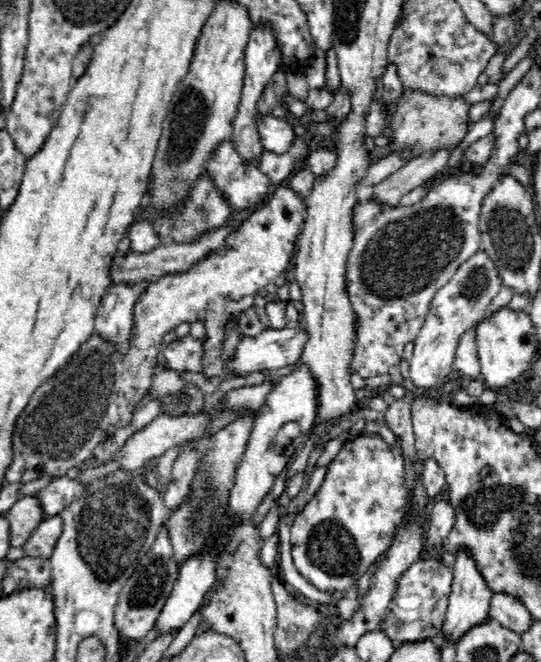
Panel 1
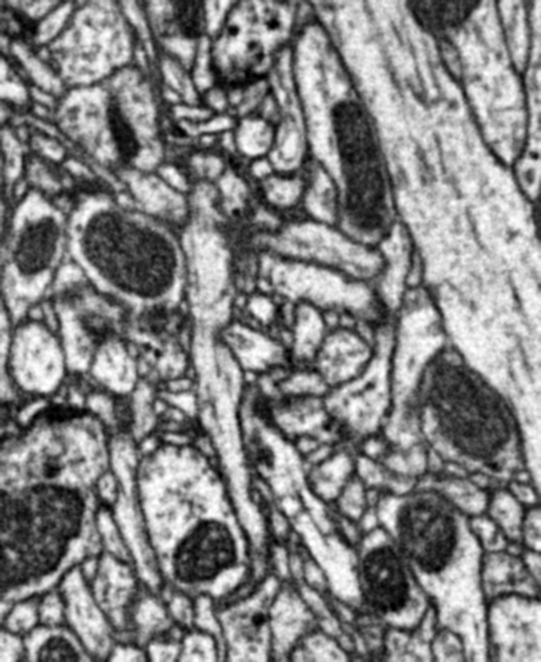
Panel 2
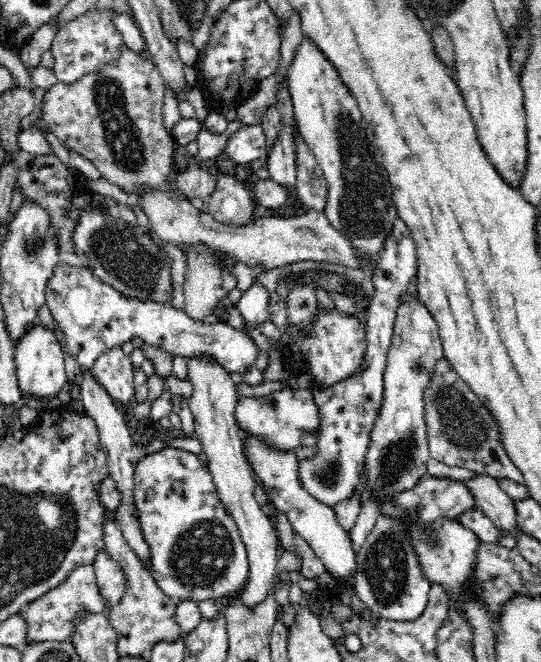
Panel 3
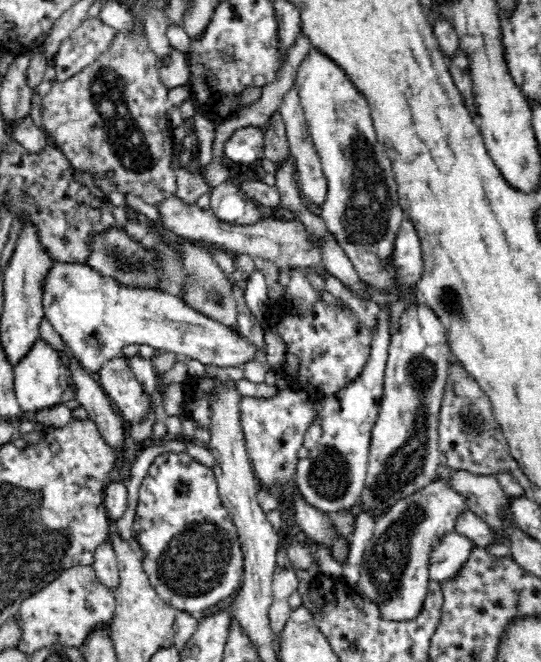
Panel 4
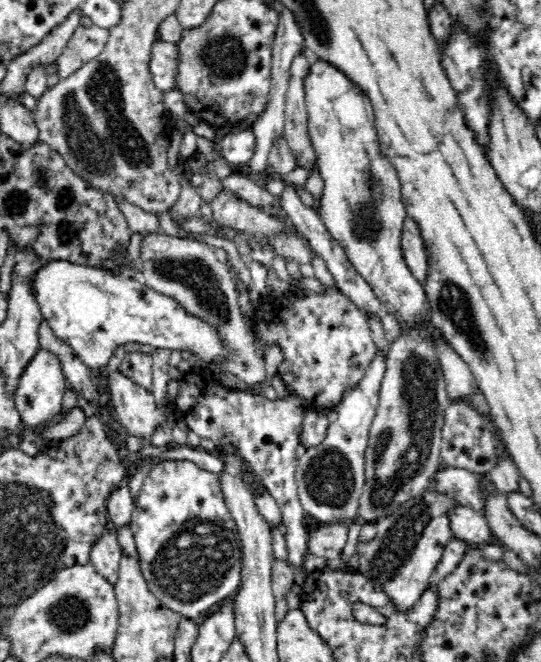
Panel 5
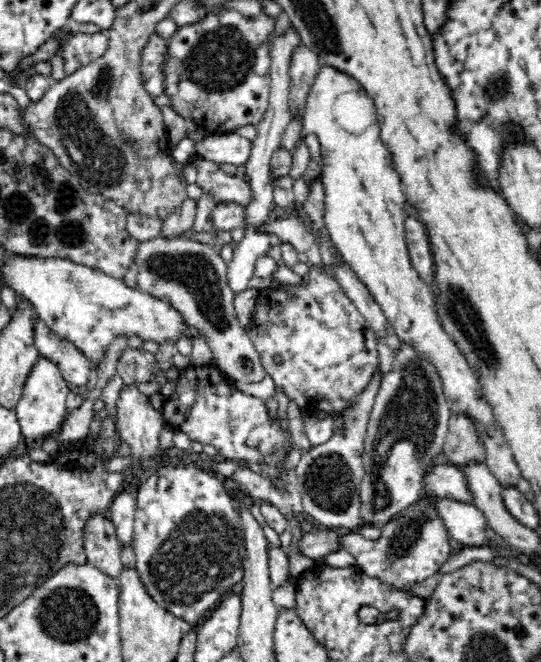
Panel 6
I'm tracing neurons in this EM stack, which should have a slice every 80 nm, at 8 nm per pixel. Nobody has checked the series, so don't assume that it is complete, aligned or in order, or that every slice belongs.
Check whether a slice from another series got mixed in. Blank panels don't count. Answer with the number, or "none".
none

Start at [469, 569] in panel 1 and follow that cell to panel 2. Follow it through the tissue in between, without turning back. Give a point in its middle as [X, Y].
[88, 621]

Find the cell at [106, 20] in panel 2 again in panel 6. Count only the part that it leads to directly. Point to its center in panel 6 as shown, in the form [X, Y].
[77, 53]

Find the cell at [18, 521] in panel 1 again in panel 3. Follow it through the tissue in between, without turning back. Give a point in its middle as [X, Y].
[491, 500]

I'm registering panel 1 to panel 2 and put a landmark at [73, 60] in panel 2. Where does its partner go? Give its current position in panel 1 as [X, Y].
[463, 63]

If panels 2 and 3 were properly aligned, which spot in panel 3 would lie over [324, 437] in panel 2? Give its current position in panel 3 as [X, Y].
[322, 433]

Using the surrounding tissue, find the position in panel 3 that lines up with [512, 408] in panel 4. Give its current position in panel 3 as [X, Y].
[502, 412]

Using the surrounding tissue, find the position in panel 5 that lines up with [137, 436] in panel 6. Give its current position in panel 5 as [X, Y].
[137, 436]

